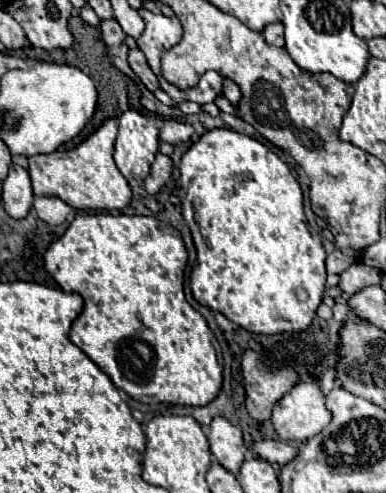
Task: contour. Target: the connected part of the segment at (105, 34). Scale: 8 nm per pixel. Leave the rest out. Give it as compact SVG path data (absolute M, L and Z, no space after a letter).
M114 18L102 20L102 22L100 22L100 30L102 30L102 38L104 38L104 42L106 42L108 46L118 46L118 44L122 44L124 38L126 38L126 34L122 32L120 24L118 24Z

